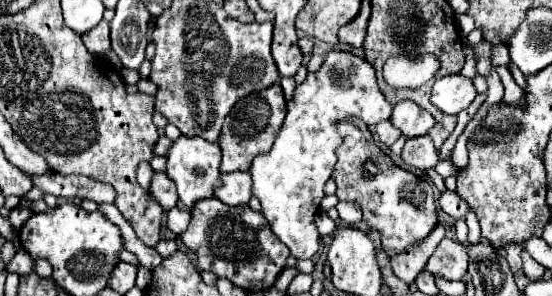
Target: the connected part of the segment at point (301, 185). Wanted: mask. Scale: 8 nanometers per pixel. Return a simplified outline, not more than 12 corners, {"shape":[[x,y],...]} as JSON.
{"shape":[[328,52],[296,88],[252,194],[290,256],[314,216],[342,144],[336,122],[388,120],[374,68]]}

